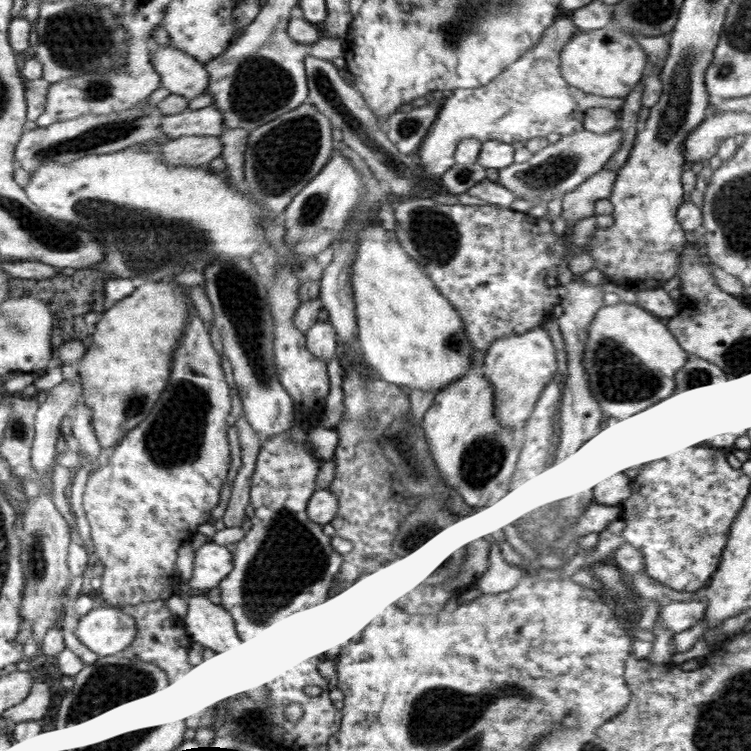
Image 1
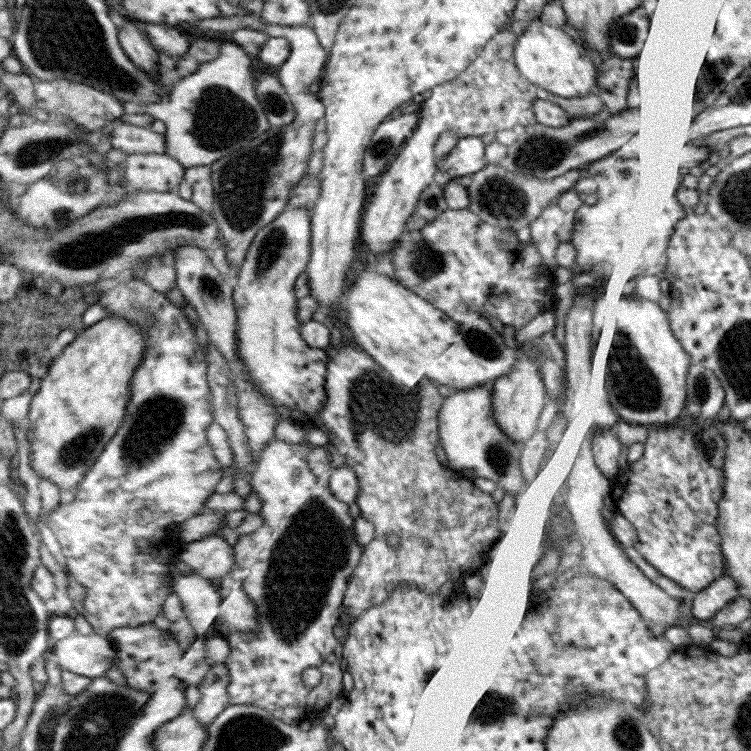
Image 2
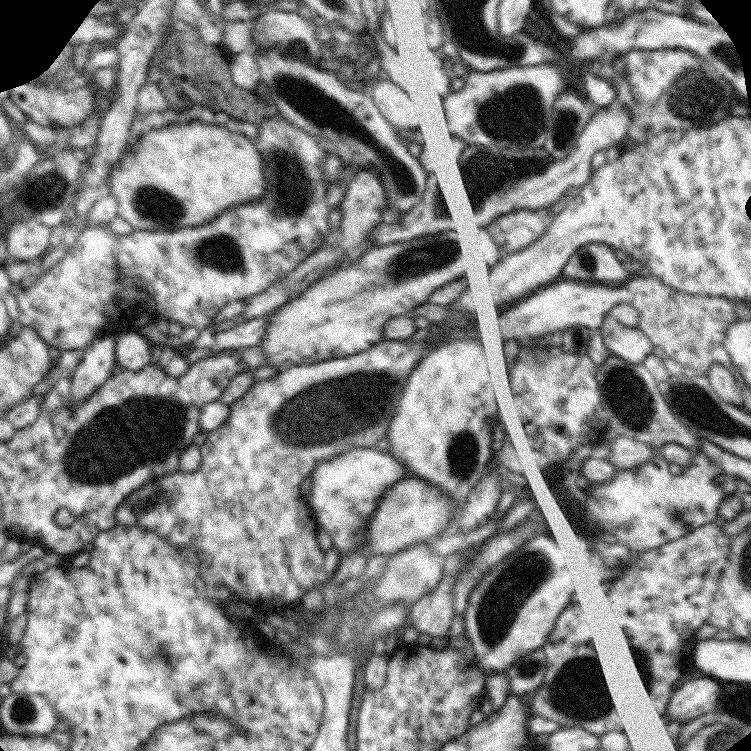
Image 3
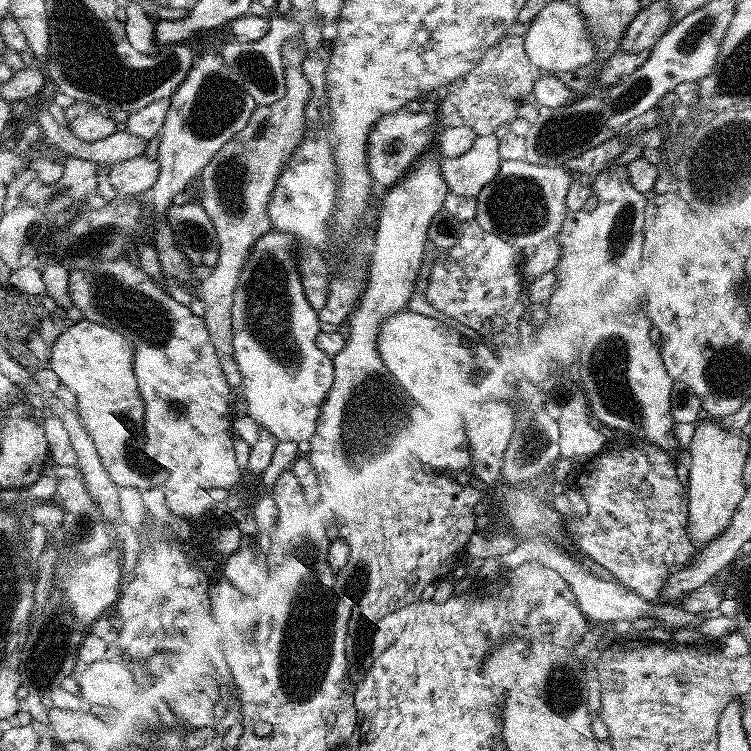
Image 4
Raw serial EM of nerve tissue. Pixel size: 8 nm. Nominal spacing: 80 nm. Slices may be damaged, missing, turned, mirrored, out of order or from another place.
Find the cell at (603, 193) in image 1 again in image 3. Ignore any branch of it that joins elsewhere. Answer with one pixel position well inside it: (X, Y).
(627, 455)

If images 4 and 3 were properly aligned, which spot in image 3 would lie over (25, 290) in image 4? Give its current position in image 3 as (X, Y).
(231, 72)

